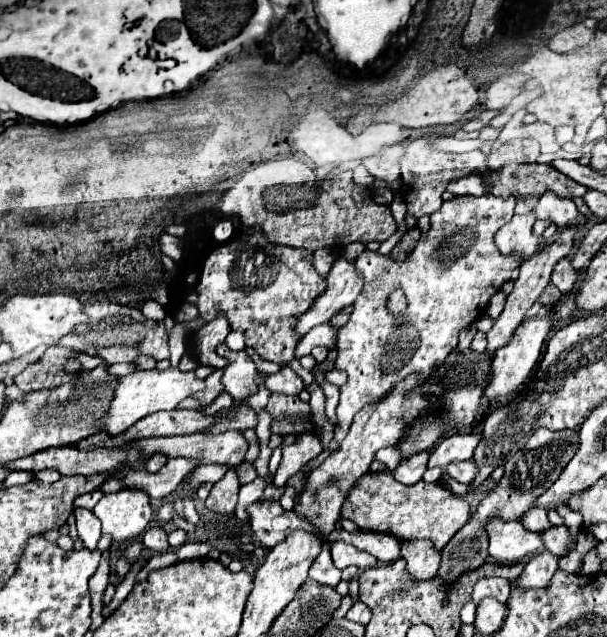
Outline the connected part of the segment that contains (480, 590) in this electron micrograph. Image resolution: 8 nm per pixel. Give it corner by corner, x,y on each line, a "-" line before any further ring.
481,578
475,586
473,586
473,602
479,604
485,596
493,596
499,602
505,602
509,598
509,590
511,590
511,582
503,580
503,578

